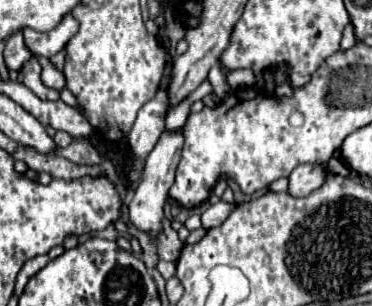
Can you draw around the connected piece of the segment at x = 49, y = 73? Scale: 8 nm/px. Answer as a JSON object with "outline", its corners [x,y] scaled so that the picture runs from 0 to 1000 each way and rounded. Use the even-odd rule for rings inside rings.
{"outline":[[[99,190],[99,196],[116,216],[116,255],[110,255],[116,275],[132,288],[148,288],[148,294],[169,294],[175,288],[175,248],[159,229],[148,229],[132,209],[132,196],[121,196],[121,190]]]}

